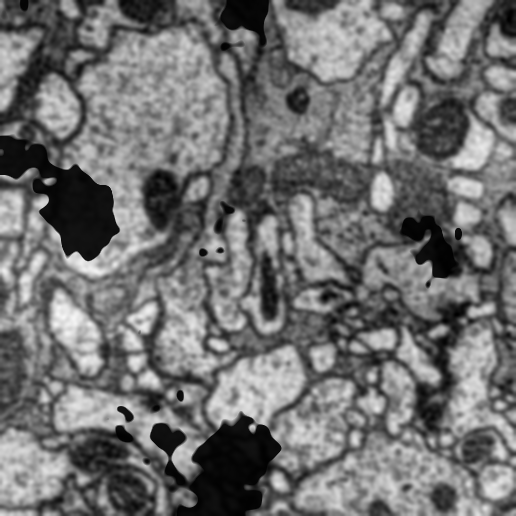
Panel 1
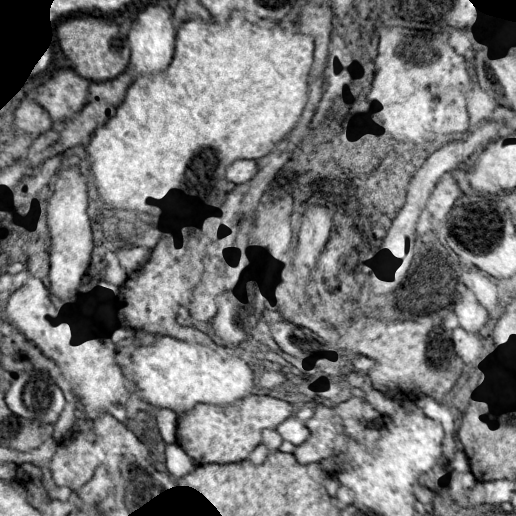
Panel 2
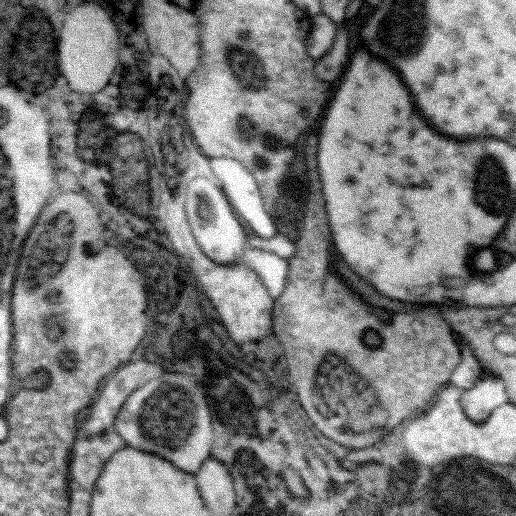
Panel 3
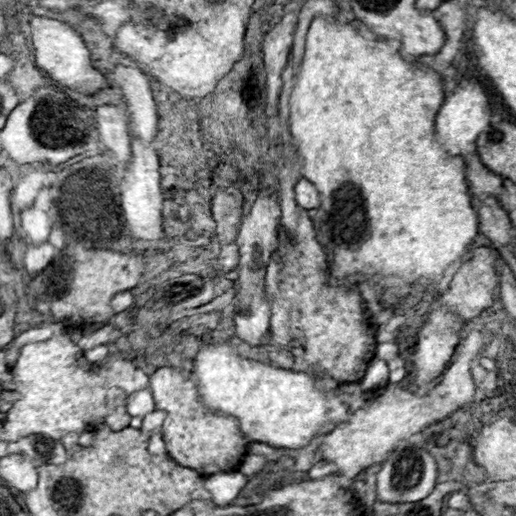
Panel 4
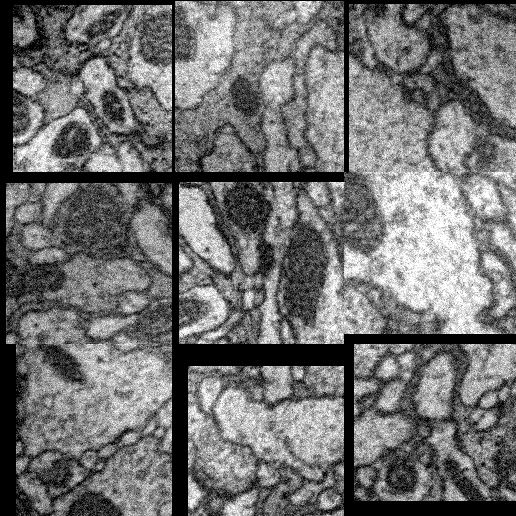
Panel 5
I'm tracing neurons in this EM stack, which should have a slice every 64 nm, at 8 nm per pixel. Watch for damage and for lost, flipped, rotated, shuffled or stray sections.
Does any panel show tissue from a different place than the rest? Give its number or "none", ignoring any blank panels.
3

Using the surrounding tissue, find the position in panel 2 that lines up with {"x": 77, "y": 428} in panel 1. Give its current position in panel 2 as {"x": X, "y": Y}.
{"x": 21, "y": 325}

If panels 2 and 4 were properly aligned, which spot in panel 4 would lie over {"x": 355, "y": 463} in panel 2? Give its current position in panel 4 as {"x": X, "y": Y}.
{"x": 77, "y": 407}

